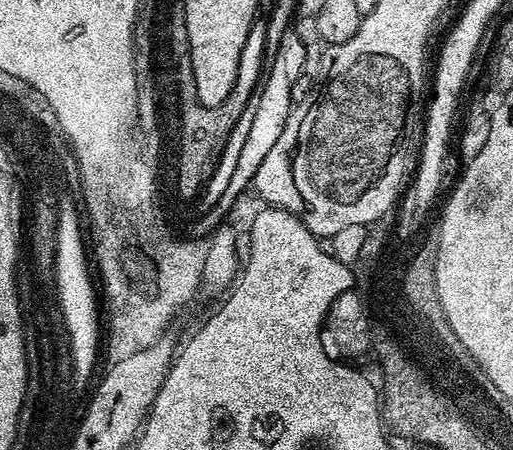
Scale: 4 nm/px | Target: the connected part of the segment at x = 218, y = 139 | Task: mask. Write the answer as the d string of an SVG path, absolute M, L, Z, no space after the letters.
M258 17L251 25L251 33L247 37L247 45L243 45L243 53L239 57L239 73L235 77L235 85L231 93L227 93L227 101L223 105L208 107L195 98L193 93L193 70L189 62L181 63L181 95L184 95L185 129L187 129L187 145L193 145L193 157L207 159L209 163L213 157L223 157L223 149L227 149L227 137L231 137L231 129L235 129L235 121L243 115L243 108L247 105L247 97L251 97L251 89L255 89L262 82L263 72L263 37L267 37L265 19Z

